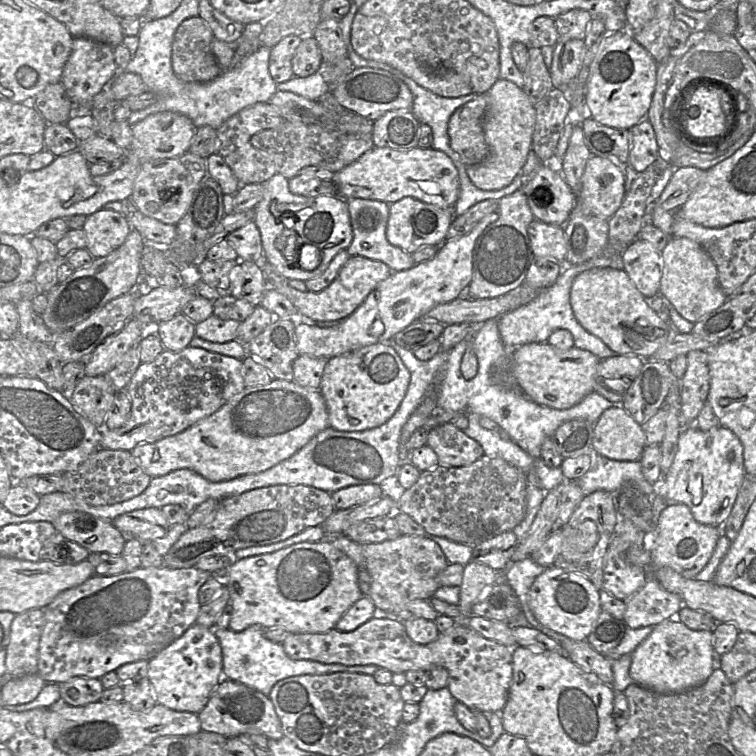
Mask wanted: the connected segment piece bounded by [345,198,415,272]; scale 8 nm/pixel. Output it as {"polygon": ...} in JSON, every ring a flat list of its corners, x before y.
{"polygon":[[345,199,348,205,353,240,346,249,350,256,363,256,385,263,393,272,408,270,415,265,411,254,390,244,386,238,386,227,390,204,373,199]]}

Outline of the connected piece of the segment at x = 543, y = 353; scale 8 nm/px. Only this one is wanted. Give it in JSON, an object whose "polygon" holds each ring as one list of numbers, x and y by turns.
{"polygon":[[548,342,528,343,509,349,511,373,524,394,532,401,555,409,568,409,593,392,600,359,587,350,559,350]]}

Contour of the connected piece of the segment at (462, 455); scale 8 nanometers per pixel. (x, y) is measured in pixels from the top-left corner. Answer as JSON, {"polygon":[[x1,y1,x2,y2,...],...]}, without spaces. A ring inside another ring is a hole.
{"polygon":[[453,422,430,428,427,445,436,453,441,466,468,466,484,455,481,445]]}

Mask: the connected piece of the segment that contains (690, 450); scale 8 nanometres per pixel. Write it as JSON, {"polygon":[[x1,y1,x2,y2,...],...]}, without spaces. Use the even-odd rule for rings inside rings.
{"polygon":[[694,425,684,427,680,433,678,450,666,474,653,484,653,491,662,497,667,505,684,504,689,507,694,519,704,525,722,527,731,513,738,491,746,475,743,445,728,428,721,425,702,431]]}

